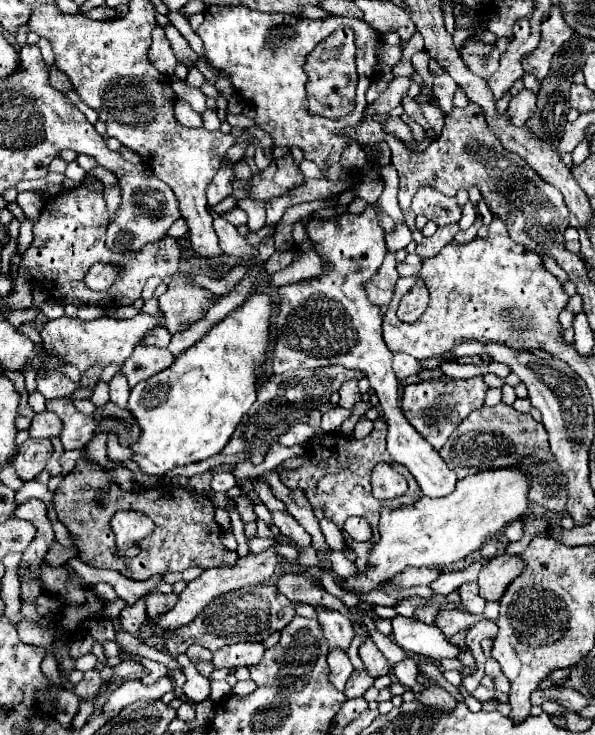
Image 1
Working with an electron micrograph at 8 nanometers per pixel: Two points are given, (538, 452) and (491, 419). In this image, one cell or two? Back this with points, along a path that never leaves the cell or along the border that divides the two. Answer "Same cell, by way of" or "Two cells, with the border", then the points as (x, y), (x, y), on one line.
Same cell, by way of (516, 438)

